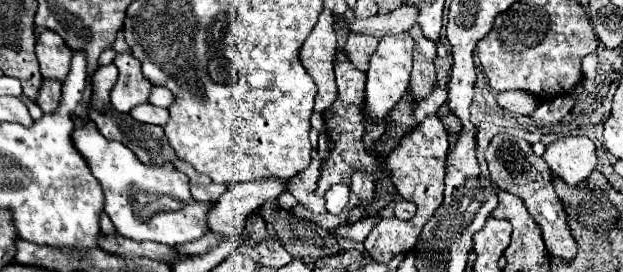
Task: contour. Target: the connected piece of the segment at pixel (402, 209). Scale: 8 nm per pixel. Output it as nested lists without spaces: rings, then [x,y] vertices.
[[[407,200],[397,202],[397,206],[395,206],[395,216],[397,216],[399,220],[411,220],[411,218],[415,216],[415,204],[411,204],[411,202],[407,202]]]

